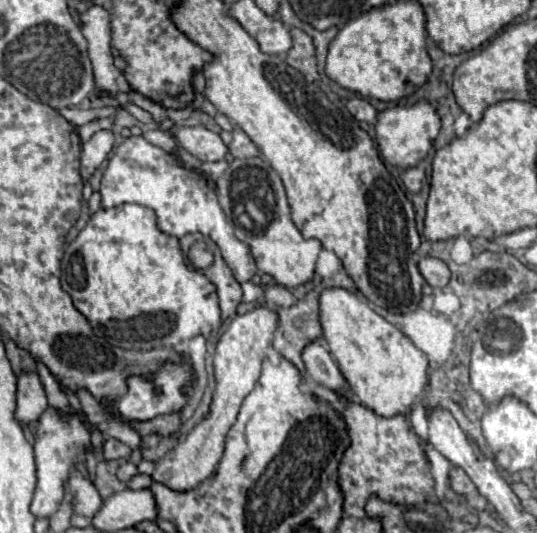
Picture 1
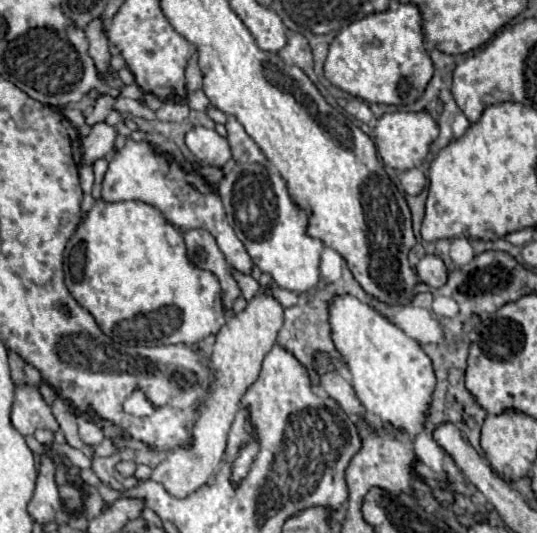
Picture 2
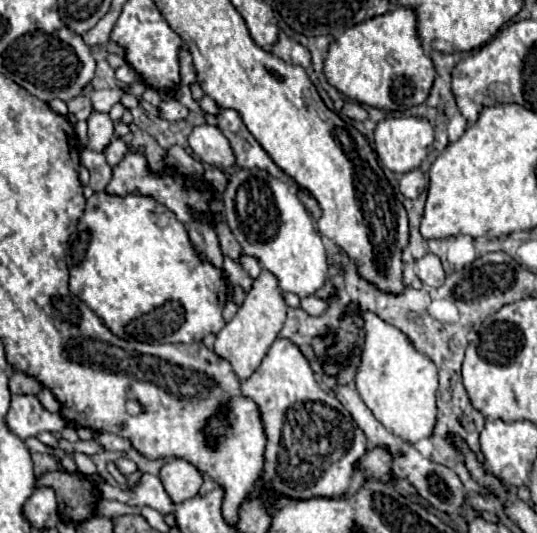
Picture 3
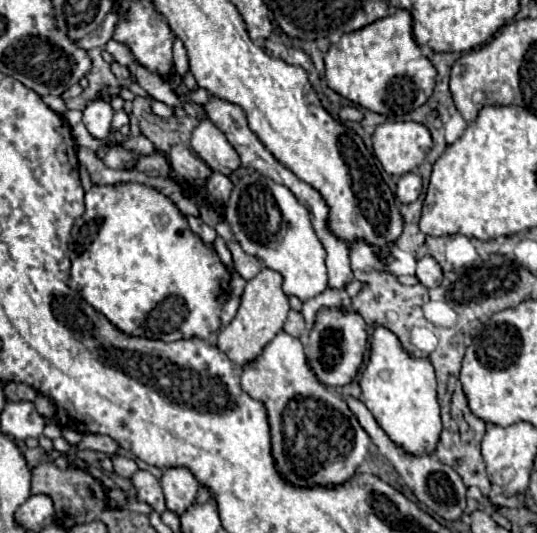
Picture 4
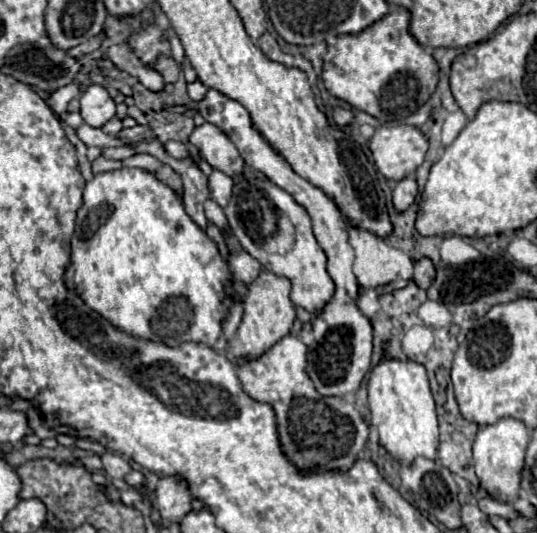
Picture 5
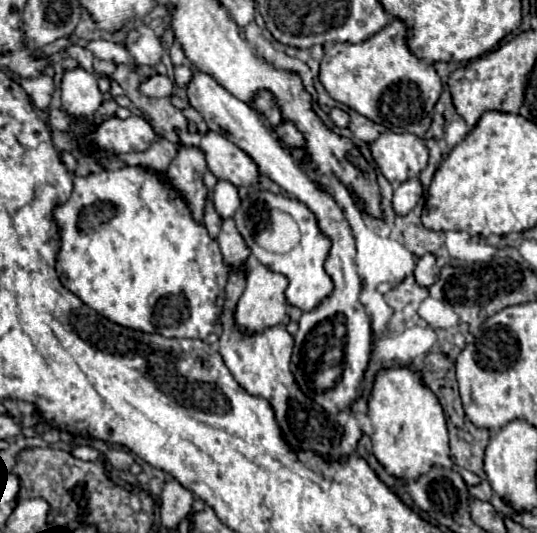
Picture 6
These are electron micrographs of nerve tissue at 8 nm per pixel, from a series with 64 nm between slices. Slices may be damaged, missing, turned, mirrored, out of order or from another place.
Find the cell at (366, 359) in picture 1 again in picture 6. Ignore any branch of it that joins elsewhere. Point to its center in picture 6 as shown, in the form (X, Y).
(410, 434)

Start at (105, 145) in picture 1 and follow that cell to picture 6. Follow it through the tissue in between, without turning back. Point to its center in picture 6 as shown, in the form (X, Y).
(80, 88)

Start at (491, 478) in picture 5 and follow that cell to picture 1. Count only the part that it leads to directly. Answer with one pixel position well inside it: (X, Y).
(513, 433)

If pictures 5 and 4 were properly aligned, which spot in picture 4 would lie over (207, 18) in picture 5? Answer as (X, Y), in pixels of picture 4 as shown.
(203, 14)

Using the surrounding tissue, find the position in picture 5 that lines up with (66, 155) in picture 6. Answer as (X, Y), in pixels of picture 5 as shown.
(79, 156)

